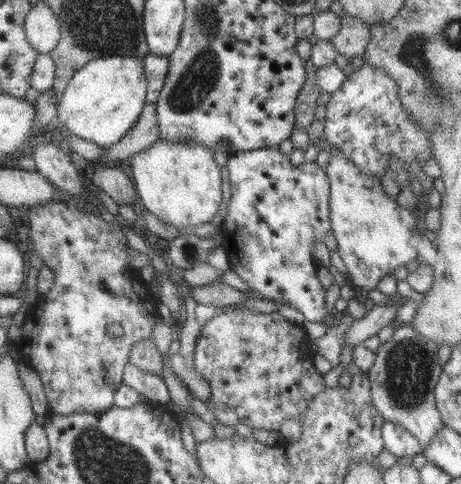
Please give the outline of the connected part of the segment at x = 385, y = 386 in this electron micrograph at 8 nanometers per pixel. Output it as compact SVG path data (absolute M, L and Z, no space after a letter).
M397 323L393 325L391 337L378 346L373 364L367 370L373 406L384 422L393 422L411 434L420 445L421 452L443 425L433 392L442 370L437 349L435 342L421 338L409 324Z

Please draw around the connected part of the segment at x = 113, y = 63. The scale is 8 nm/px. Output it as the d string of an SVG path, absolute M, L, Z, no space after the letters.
M105 56L100 59L89 60L81 70L71 79L64 96L58 101L57 119L69 134L77 135L87 141L93 141L97 146L109 147L124 138L132 126L140 118L141 108L147 103L147 80L142 58L135 56Z

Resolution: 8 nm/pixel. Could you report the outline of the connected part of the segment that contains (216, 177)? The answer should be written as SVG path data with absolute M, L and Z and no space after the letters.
M157 139L149 148L129 156L134 189L141 208L179 230L209 223L221 202L221 176L213 149L195 142Z

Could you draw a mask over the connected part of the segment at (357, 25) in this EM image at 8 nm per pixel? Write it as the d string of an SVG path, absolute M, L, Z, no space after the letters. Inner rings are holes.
M343 14L340 17L337 33L329 41L338 54L352 58L362 56L369 42L369 34L366 23Z

